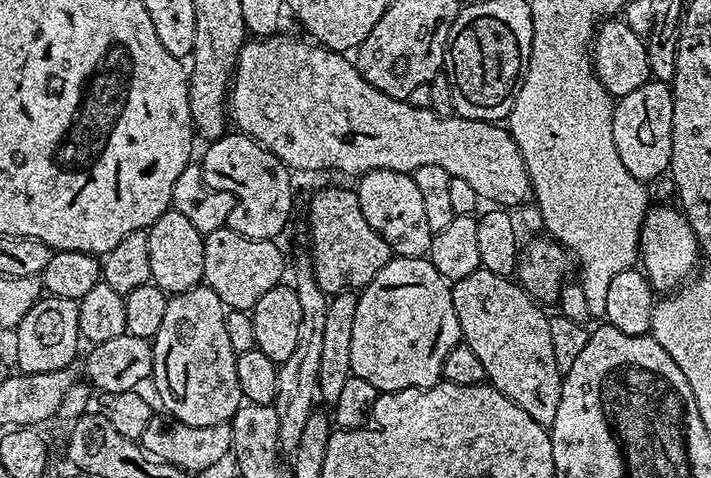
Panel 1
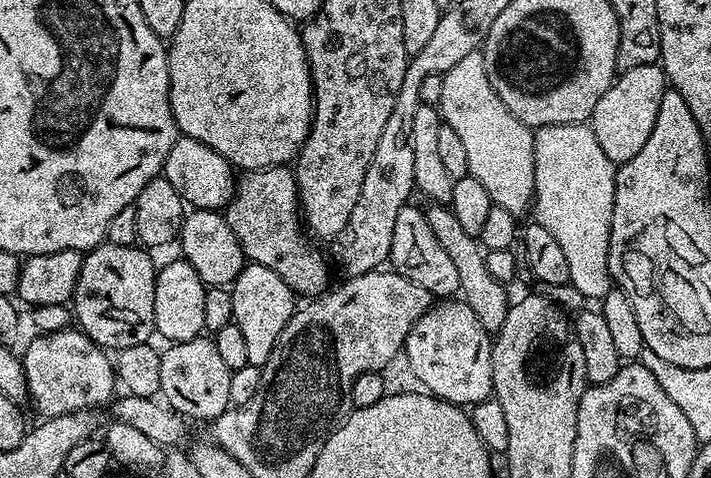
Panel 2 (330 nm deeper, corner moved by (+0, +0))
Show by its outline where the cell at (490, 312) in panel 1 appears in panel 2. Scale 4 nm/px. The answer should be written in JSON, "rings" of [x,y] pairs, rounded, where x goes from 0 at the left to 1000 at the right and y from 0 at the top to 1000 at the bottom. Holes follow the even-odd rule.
{"rings":[[[608,423],[601,429],[599,450],[605,464],[605,481],[610,481],[610,498],[616,498],[622,523],[633,531],[633,548],[639,548],[639,565],[644,565],[646,617],[653,634],[661,640],[661,649],[667,649],[667,657],[672,657],[672,674],[678,674],[685,695],[689,699],[703,695],[717,642],[716,605],[702,594],[689,575],[689,565],[684,565],[682,521],[674,500],[650,481],[650,471],[644,467],[644,456],[639,456],[634,433]]]}

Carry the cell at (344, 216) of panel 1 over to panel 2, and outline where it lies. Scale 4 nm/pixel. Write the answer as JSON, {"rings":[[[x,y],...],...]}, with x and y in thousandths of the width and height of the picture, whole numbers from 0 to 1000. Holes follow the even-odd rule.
{"rings":[[[409,349],[345,358],[336,370],[326,418],[314,437],[314,446],[345,538],[356,552],[374,556],[374,565],[385,565],[385,573],[391,573],[391,582],[397,582],[397,590],[402,590],[402,598],[408,598],[418,621],[443,623],[463,600],[463,546],[459,536],[456,546],[454,531],[443,519],[446,513],[430,492],[422,408],[416,395],[416,364]]]}

